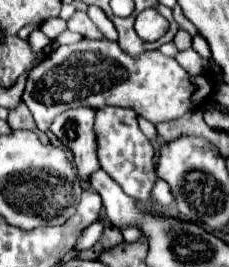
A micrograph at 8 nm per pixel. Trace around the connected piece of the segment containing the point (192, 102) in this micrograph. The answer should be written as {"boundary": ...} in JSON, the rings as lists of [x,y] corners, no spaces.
{"boundary":[[[82,38],[70,46],[60,46],[50,52],[26,80],[22,102],[30,108],[38,130],[46,132],[52,120],[72,108],[90,106],[102,108],[104,104],[120,104],[136,108],[140,116],[152,124],[178,120],[186,110],[200,106],[206,94],[194,84],[192,76],[174,60],[158,50],[144,52],[140,58],[124,54],[116,42]]]}

